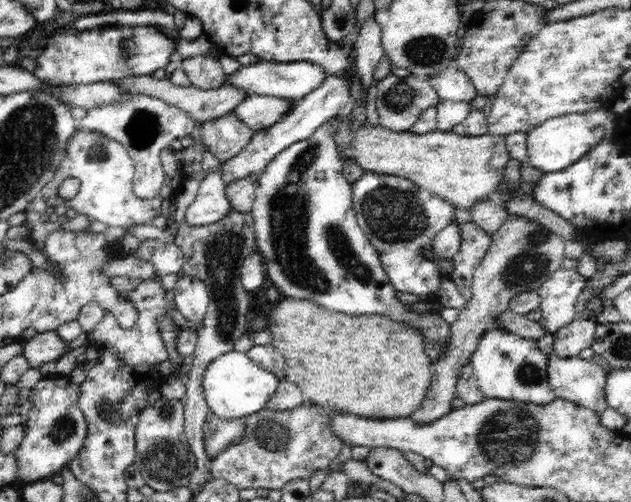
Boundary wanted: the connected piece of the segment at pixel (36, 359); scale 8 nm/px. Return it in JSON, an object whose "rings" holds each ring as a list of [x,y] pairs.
{"rings":[[[56,331],[38,333],[23,344],[22,356],[31,367],[39,368],[45,362],[58,361],[67,353],[68,343]]]}

